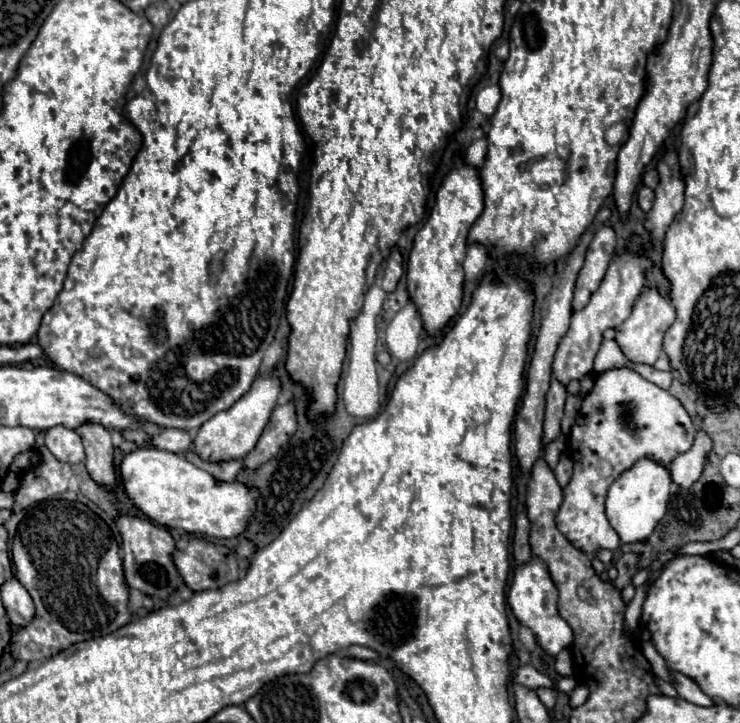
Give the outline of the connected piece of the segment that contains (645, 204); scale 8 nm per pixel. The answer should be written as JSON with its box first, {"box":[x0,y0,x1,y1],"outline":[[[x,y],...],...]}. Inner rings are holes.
{"box":[637,186,655,212],"outline":[[[641,186],[639,192],[637,192],[637,202],[639,202],[639,206],[641,206],[643,212],[649,212],[651,210],[653,200],[655,200],[655,192],[649,186]]]}

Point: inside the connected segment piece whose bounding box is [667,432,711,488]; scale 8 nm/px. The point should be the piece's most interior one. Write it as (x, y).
(685, 469)

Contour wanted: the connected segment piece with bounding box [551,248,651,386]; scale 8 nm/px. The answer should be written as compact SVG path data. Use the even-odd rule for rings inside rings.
M627 248L625 254L617 254L611 260L609 270L607 270L601 286L593 292L589 304L583 310L573 312L571 326L557 346L551 370L553 370L553 378L559 384L567 386L573 378L583 378L585 374L593 372L593 360L595 360L595 354L601 346L603 332L607 328L617 326L617 324L627 320L635 298L641 294L641 290L645 286L645 272L649 270L649 266L651 266L649 260L643 256L635 256L635 252L631 248Z

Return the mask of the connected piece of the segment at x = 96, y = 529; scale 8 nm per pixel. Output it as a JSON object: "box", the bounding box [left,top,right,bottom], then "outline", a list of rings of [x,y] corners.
{"box":[11,500,131,662],"outline":[[[45,500],[29,508],[25,512],[25,518],[19,522],[15,540],[11,544],[11,556],[17,568],[15,576],[27,588],[37,608],[35,620],[29,626],[13,630],[11,654],[15,660],[37,662],[47,656],[55,656],[77,642],[107,636],[109,632],[115,632],[131,620],[131,612],[127,610],[129,588],[123,578],[119,546],[113,538],[111,528],[85,504]]]}

